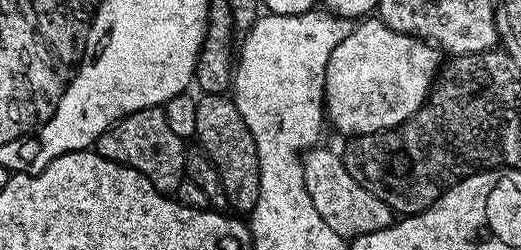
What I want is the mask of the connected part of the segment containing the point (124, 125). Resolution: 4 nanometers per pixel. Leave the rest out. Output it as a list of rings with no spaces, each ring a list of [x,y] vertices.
[[[158,107],[137,110],[121,118],[96,138],[93,148],[100,156],[145,174],[158,192],[173,194],[187,170],[187,152],[183,146],[185,140],[169,130],[164,109]]]

